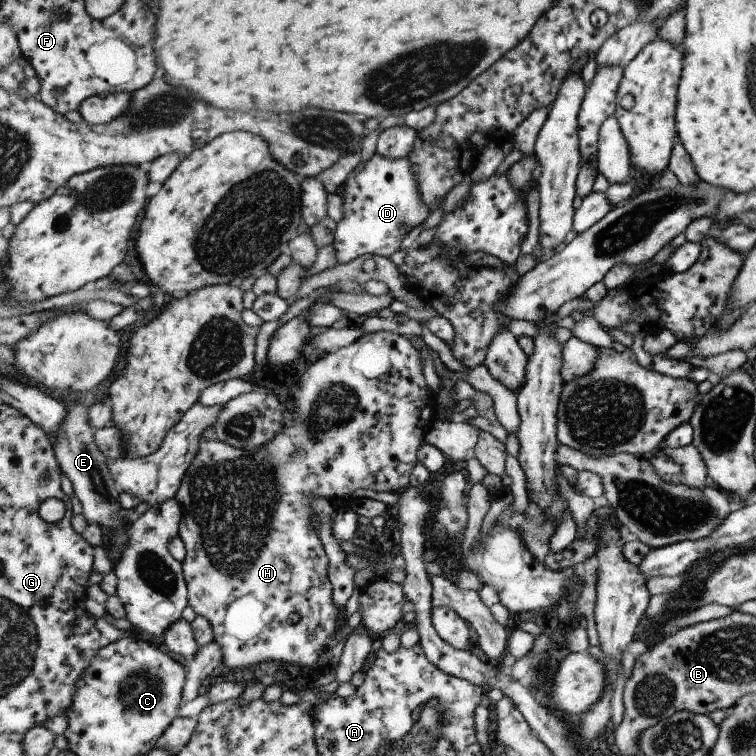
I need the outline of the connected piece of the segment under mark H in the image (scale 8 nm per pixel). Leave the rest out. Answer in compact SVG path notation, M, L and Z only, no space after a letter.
M389 330L374 333L364 333L354 343L340 348L337 352L328 354L318 359L302 374L298 380L298 388L294 397L289 400L292 413L291 422L285 424L283 432L275 435L275 438L265 444L263 448L255 450L243 450L235 448L219 439L201 440L201 446L197 456L193 459L180 489L177 500L183 508L183 518L180 524L181 540L185 543L187 556L182 562L184 575L188 584L188 602L197 615L205 616L210 620L214 628L215 640L221 644L224 664L231 670L238 668L253 668L254 664L265 662L286 662L297 666L309 666L317 668L323 652L327 650L329 640L333 640L333 634L338 635L345 628L343 609L335 604L334 588L330 579L330 560L318 530L315 530L314 516L317 515L311 504L315 498L323 496L335 501L338 507L350 508L357 500L357 490L374 490L375 492L405 491L414 474L415 466L419 461L419 448L423 446L423 440L433 425L439 419L437 402L433 393L427 388L425 376L423 376L423 360L421 352L413 346L411 338L403 332L391 332Z

